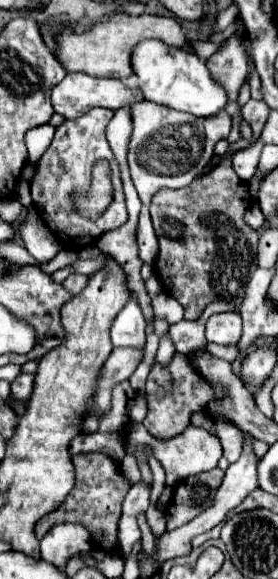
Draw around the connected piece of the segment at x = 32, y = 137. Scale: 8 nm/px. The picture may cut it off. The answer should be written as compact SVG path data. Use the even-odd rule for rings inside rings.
M49 123L27 131L25 141L27 141L27 149L29 149L29 163L37 163L41 159L41 155L47 151L47 147L53 141L53 135L55 135L55 127Z

